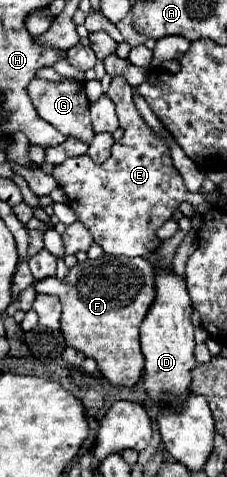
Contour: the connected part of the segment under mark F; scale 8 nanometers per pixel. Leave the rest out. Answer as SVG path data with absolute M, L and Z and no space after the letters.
M101 255L99 259L87 259L83 263L77 263L67 279L59 281L55 277L49 277L45 281L35 283L37 293L55 293L63 303L61 313L61 333L73 349L85 353L85 357L93 357L97 361L99 371L103 377L113 385L125 385L133 387L143 373L143 355L139 347L139 325L143 317L147 315L153 299L155 299L155 267L145 257L113 257L113 255Z

